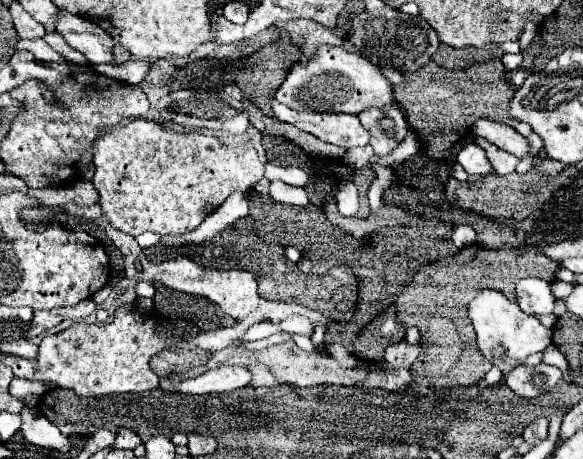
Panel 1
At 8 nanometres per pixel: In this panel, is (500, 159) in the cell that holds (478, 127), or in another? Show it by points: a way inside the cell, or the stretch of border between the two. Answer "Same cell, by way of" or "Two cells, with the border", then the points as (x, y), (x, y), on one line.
Two cells, with the border (474, 139), (484, 138), (489, 140), (489, 142), (498, 146), (501, 150), (506, 150), (520, 159)

